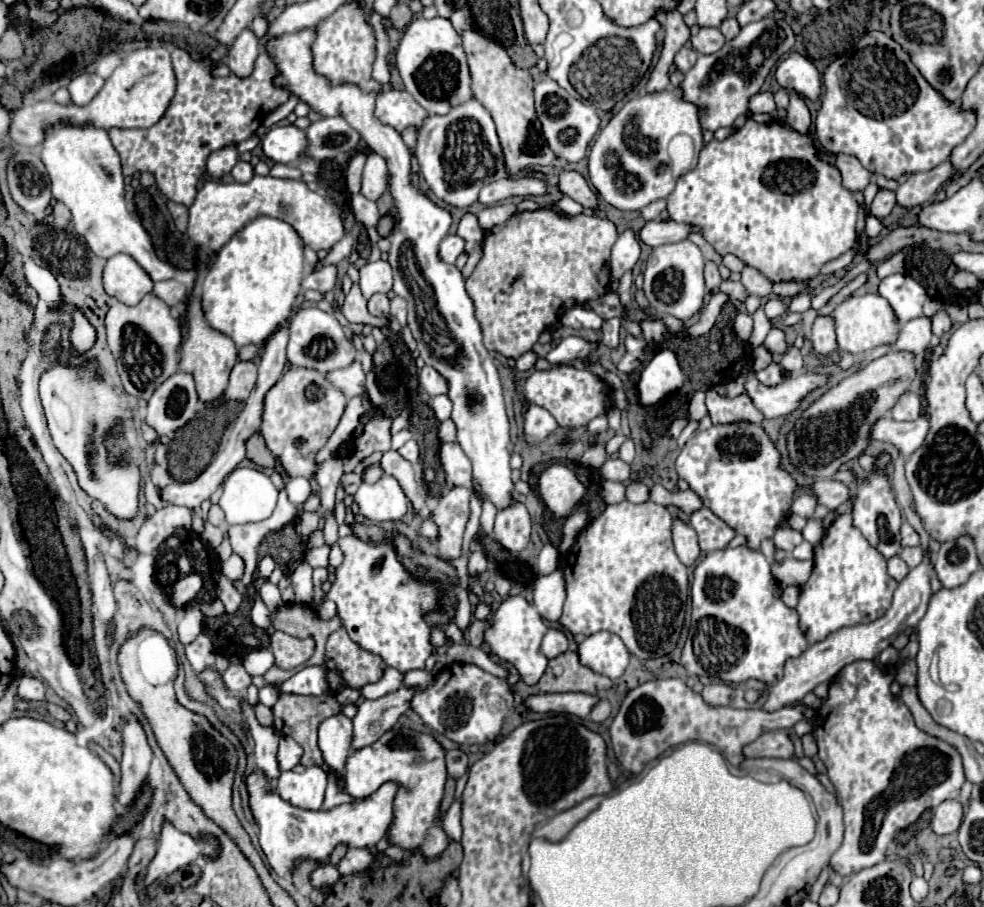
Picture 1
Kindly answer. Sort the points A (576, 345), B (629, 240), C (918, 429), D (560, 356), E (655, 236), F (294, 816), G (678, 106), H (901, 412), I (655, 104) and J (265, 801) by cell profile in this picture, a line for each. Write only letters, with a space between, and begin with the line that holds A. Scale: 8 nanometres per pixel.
A D
B
C
E
F J
G I
H

